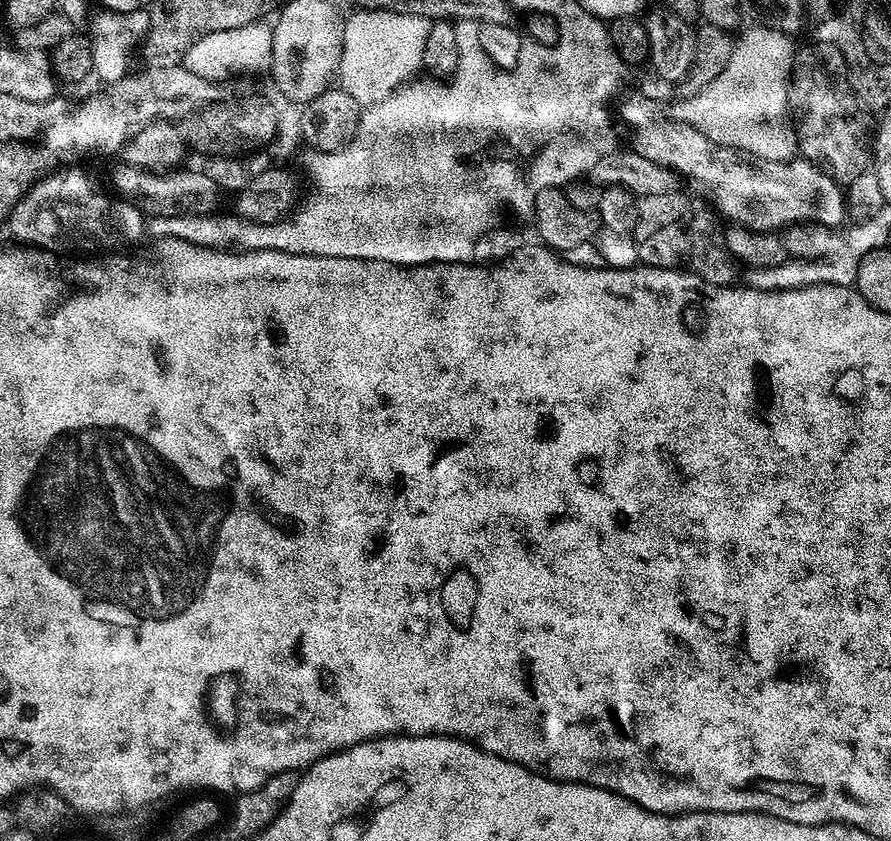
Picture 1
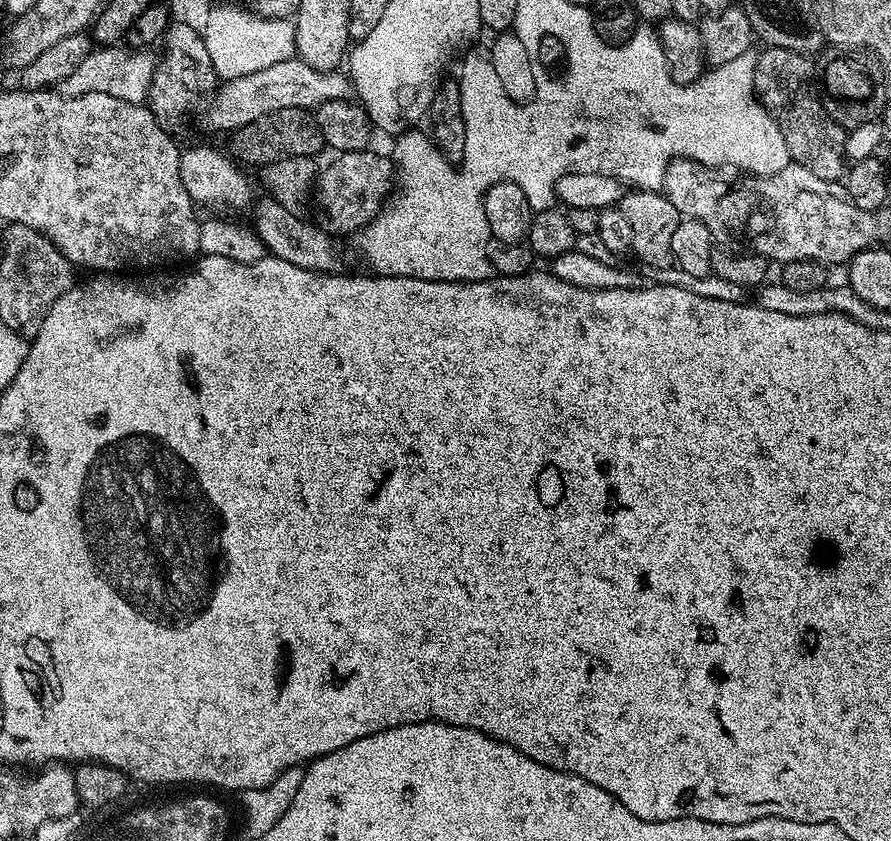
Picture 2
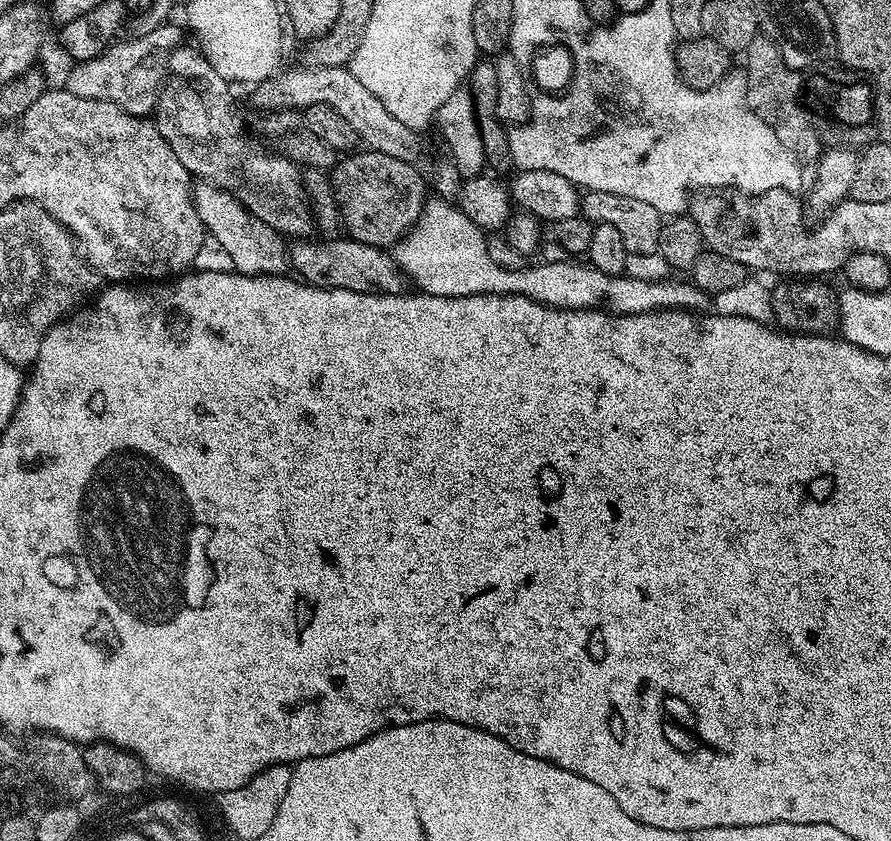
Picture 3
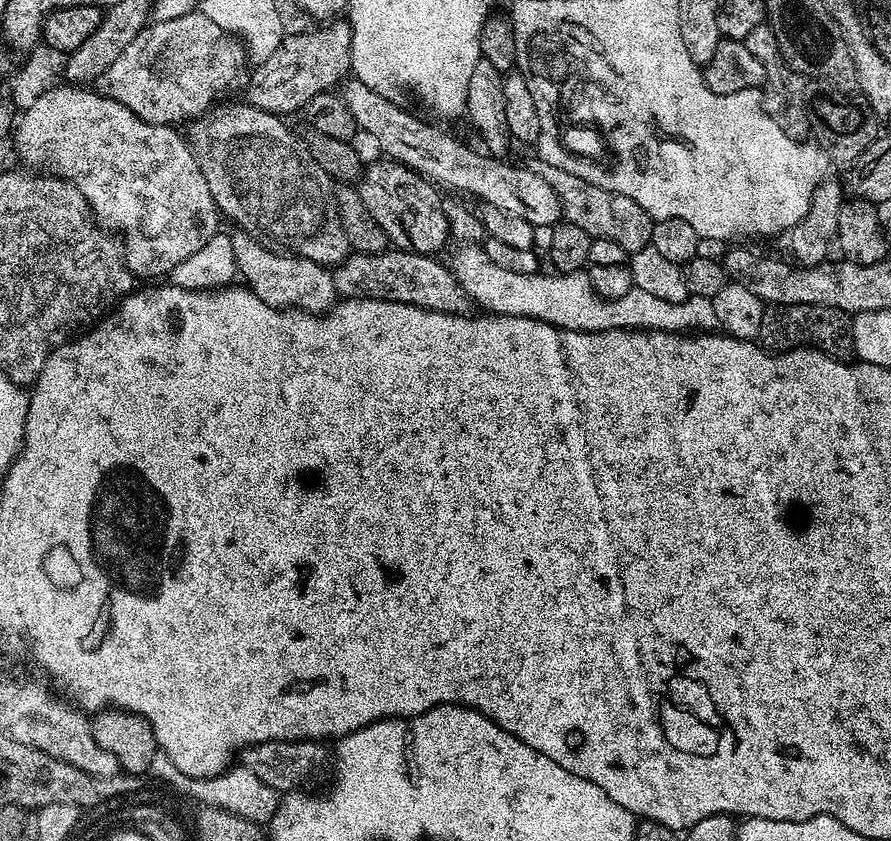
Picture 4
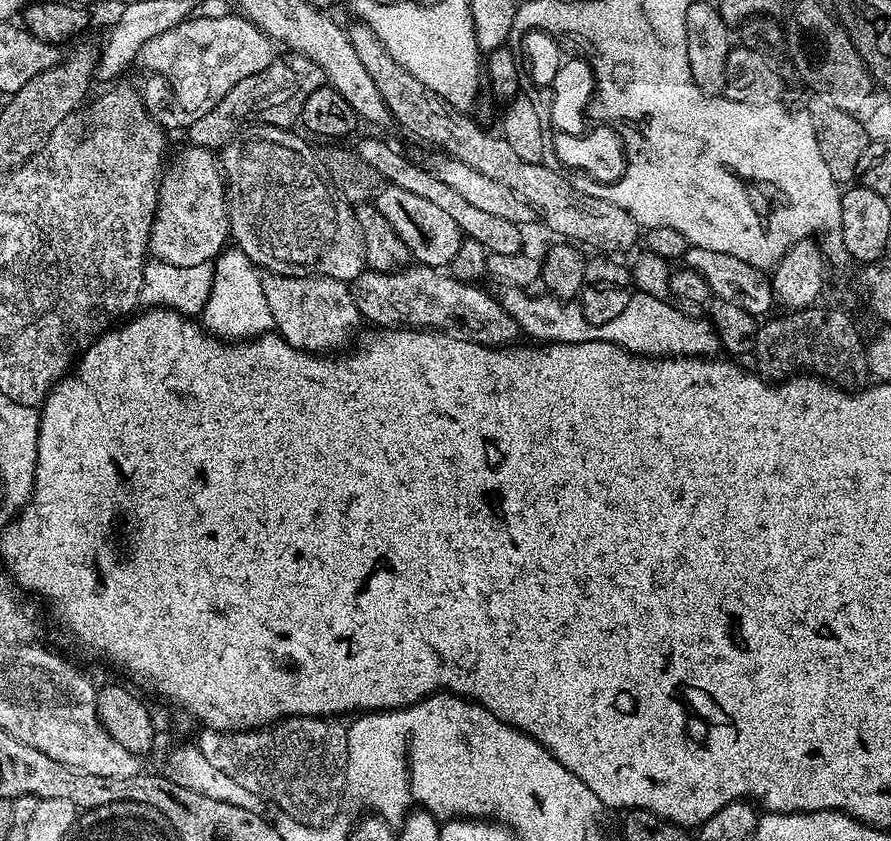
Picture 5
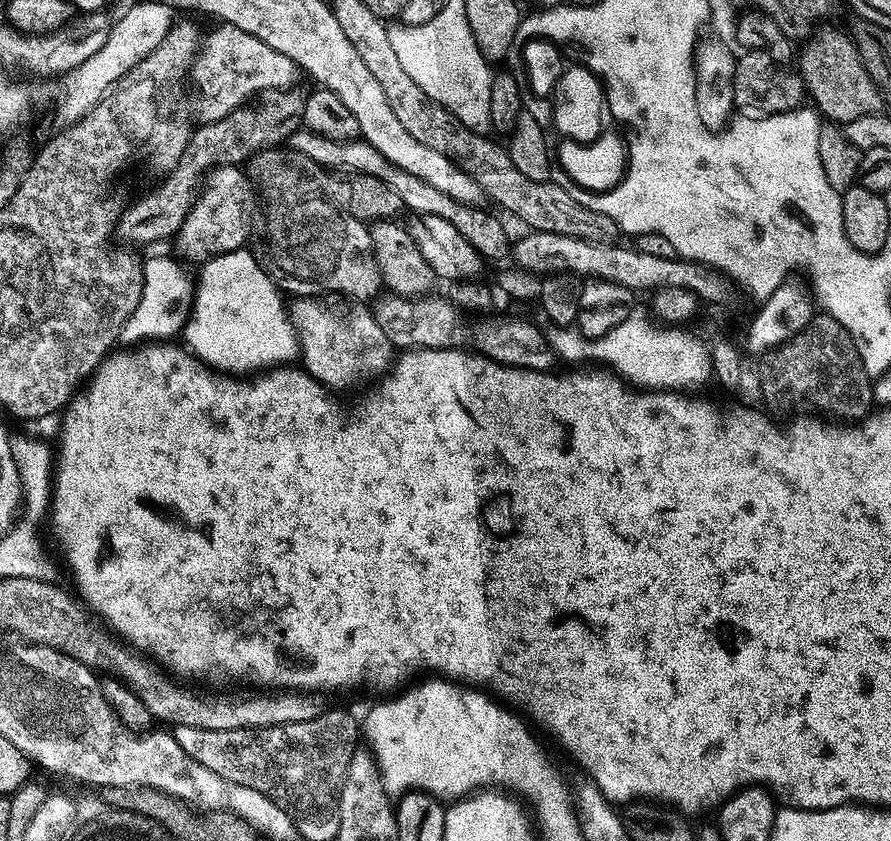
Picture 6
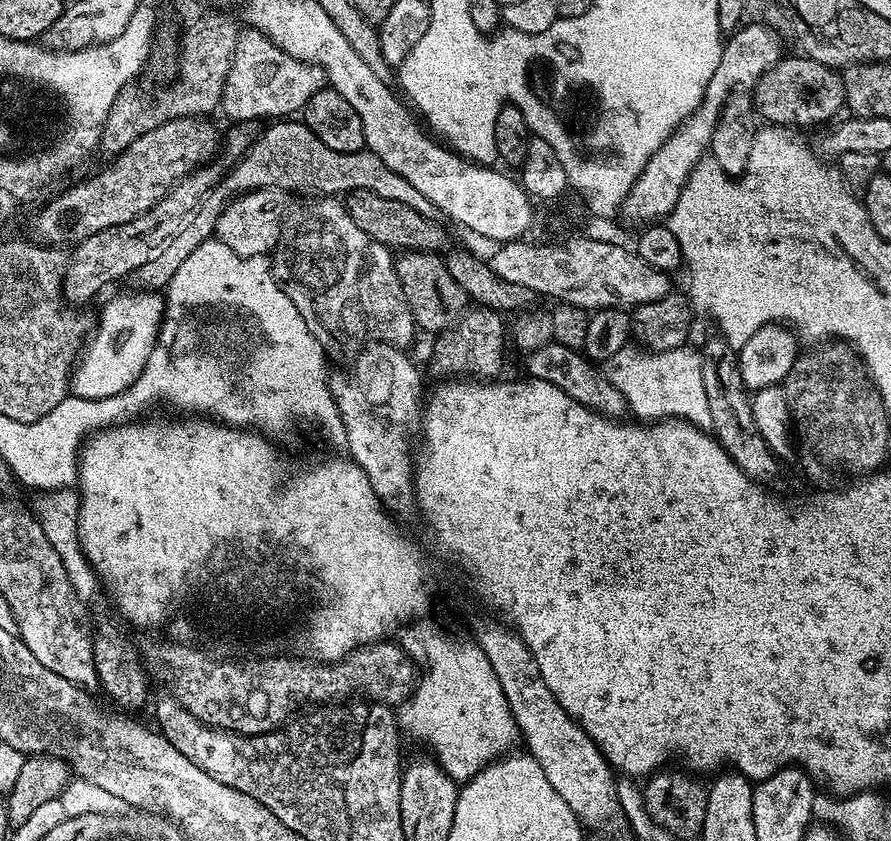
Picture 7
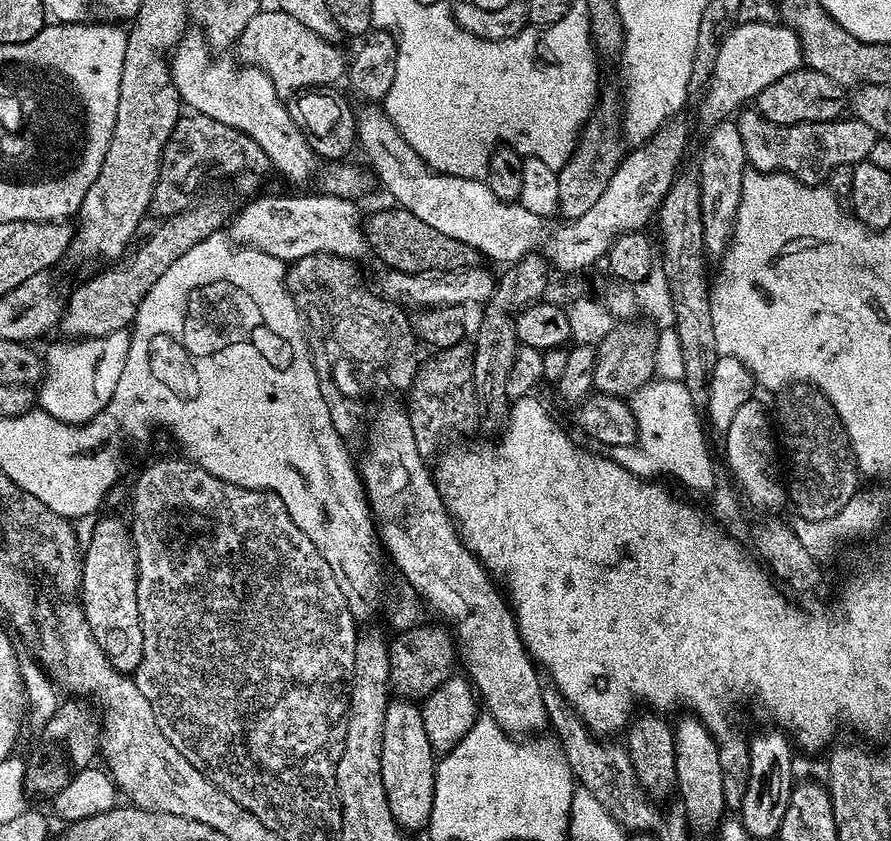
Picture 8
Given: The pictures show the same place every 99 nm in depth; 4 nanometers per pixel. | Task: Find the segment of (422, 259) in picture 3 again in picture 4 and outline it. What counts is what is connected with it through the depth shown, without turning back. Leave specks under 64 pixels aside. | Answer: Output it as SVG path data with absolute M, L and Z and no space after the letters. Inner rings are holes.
M466 244L456 249L458 250L452 256L452 264L450 263L452 279L460 285L462 290L466 290L469 301L473 305L481 304L484 307L481 309L485 313L497 316L525 316L526 318L534 318L547 324L553 324L559 328L578 330L579 332L610 330L608 324L612 324L612 301L611 299L604 299L596 292L591 278L572 280L572 272L551 274L552 276L544 276L540 272L512 276L514 272L506 270L505 267L496 266L484 253L483 247Z

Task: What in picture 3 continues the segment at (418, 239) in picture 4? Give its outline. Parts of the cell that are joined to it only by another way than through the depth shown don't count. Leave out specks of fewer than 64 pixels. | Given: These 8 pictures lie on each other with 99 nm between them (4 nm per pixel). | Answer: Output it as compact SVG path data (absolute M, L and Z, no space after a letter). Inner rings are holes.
M370 149L360 151L343 157L330 174L340 220L351 239L390 248L415 227L428 188L413 163Z

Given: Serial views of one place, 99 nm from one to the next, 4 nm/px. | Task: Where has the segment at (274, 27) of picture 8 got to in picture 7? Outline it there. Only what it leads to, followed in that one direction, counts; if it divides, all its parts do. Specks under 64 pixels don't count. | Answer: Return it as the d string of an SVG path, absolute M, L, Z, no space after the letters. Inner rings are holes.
M261 39L260 52L256 48L248 49L237 47L229 66L228 75L224 77L224 88L220 95L219 111L225 112L232 120L260 120L263 116L268 118L288 118L299 113L304 103L314 95L319 88L325 87L324 71L317 64L307 64L301 60L290 58L290 54L274 46L269 40Z

